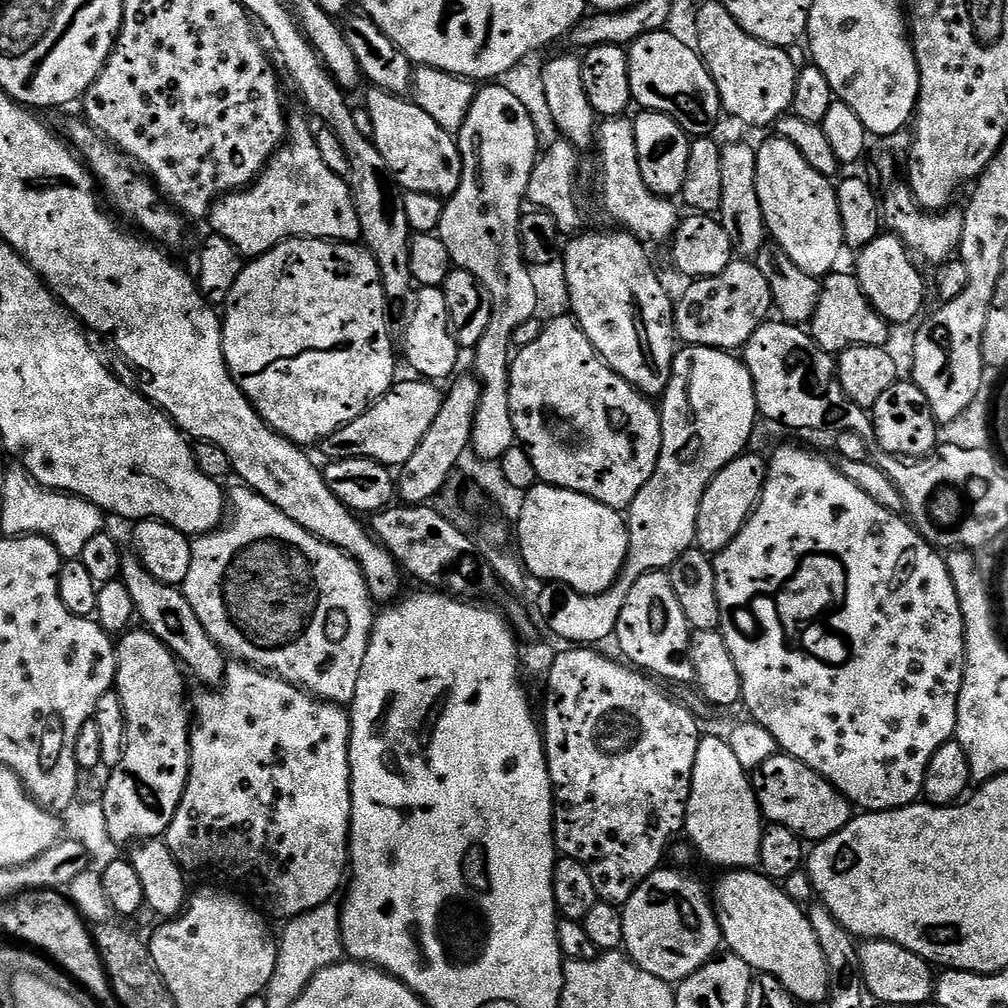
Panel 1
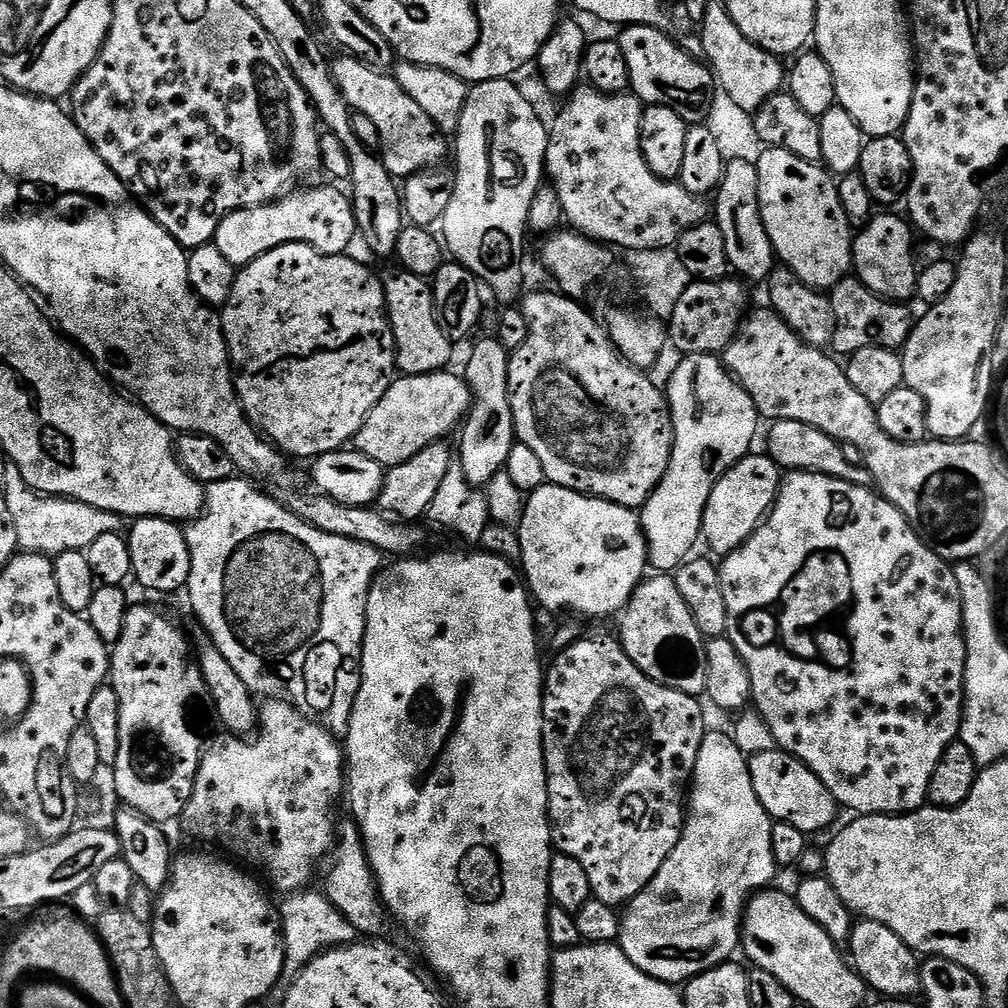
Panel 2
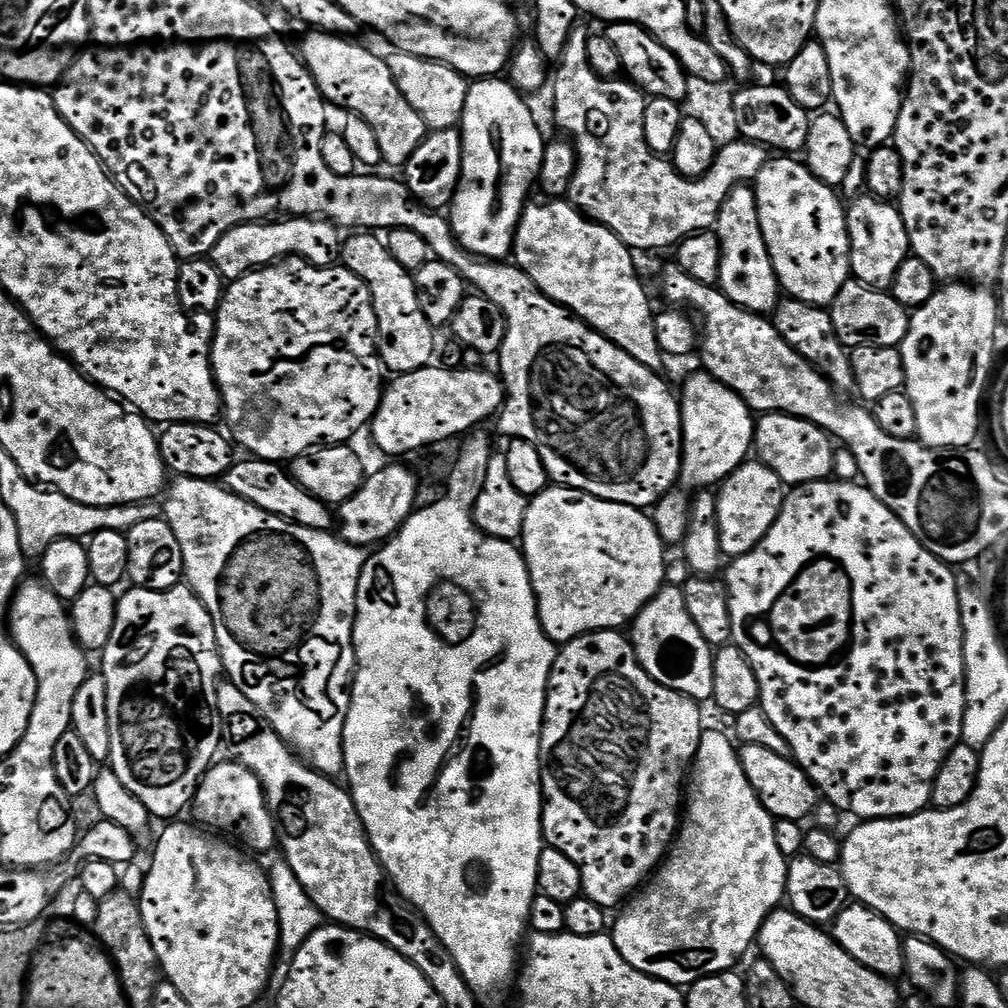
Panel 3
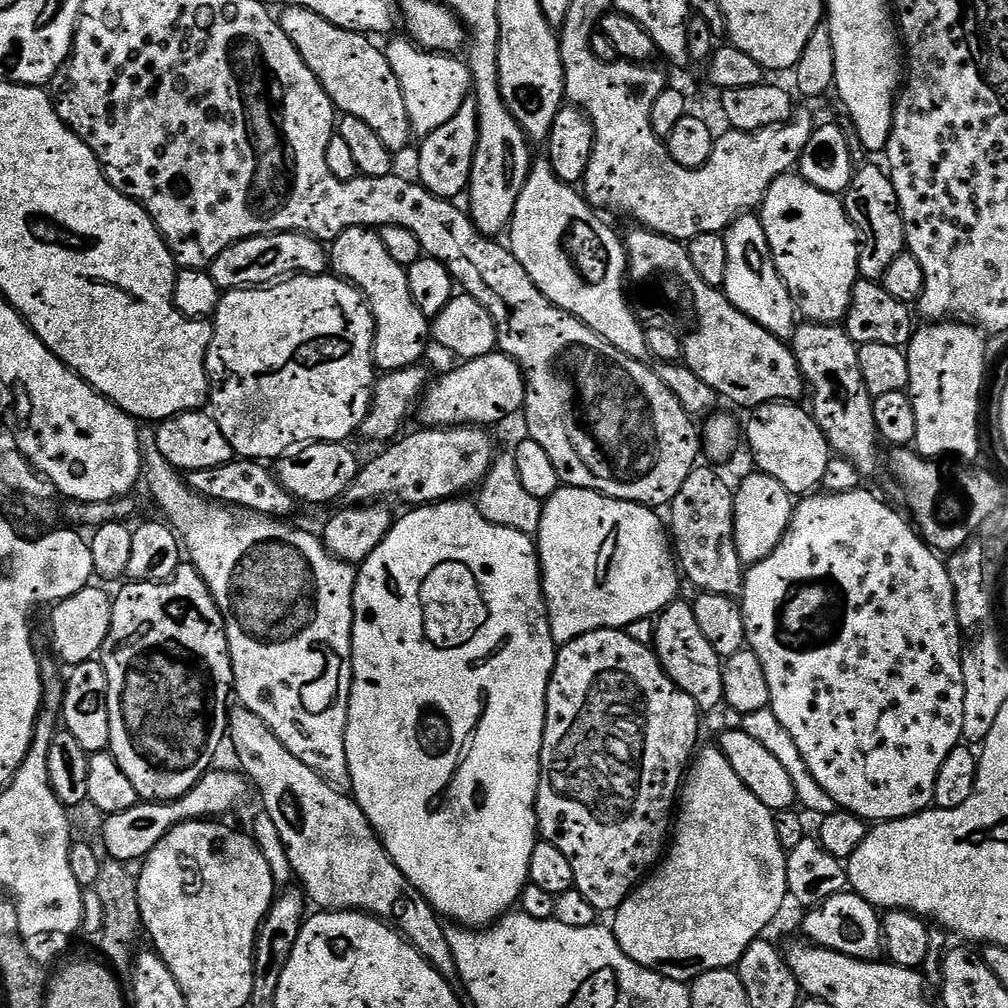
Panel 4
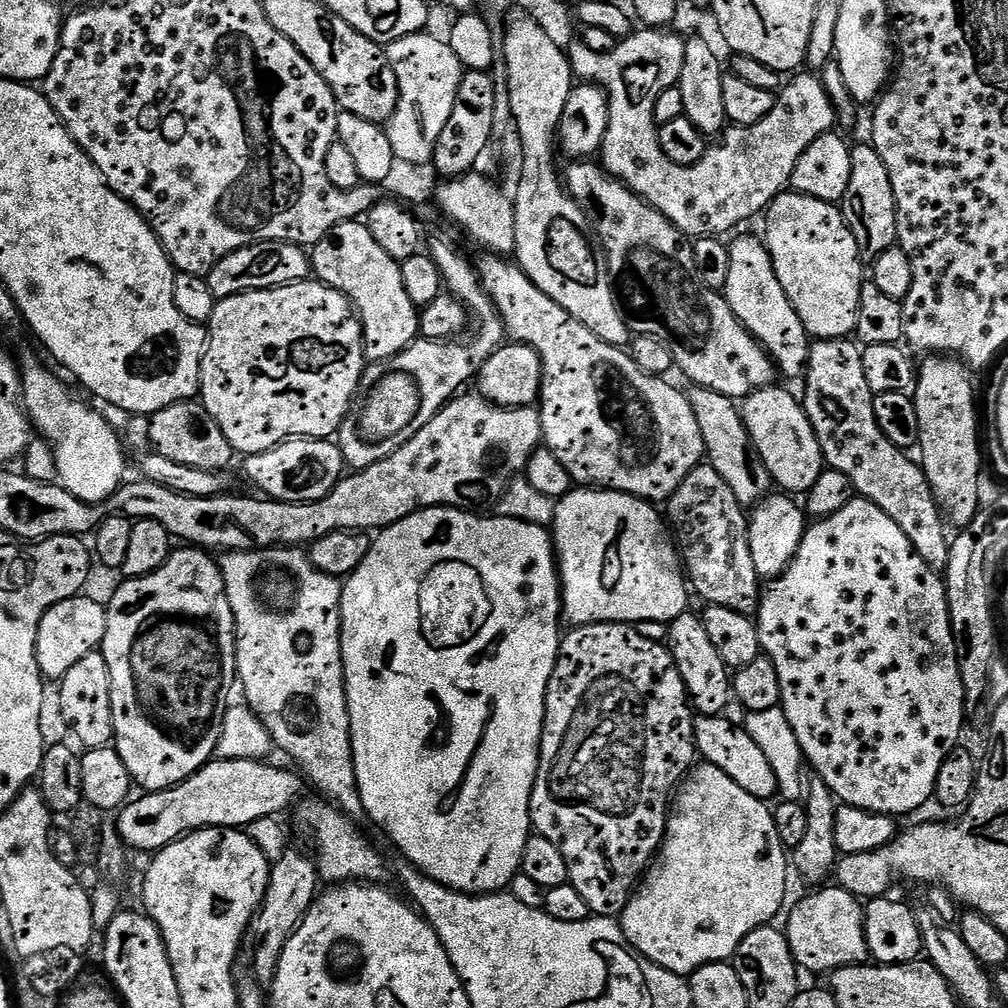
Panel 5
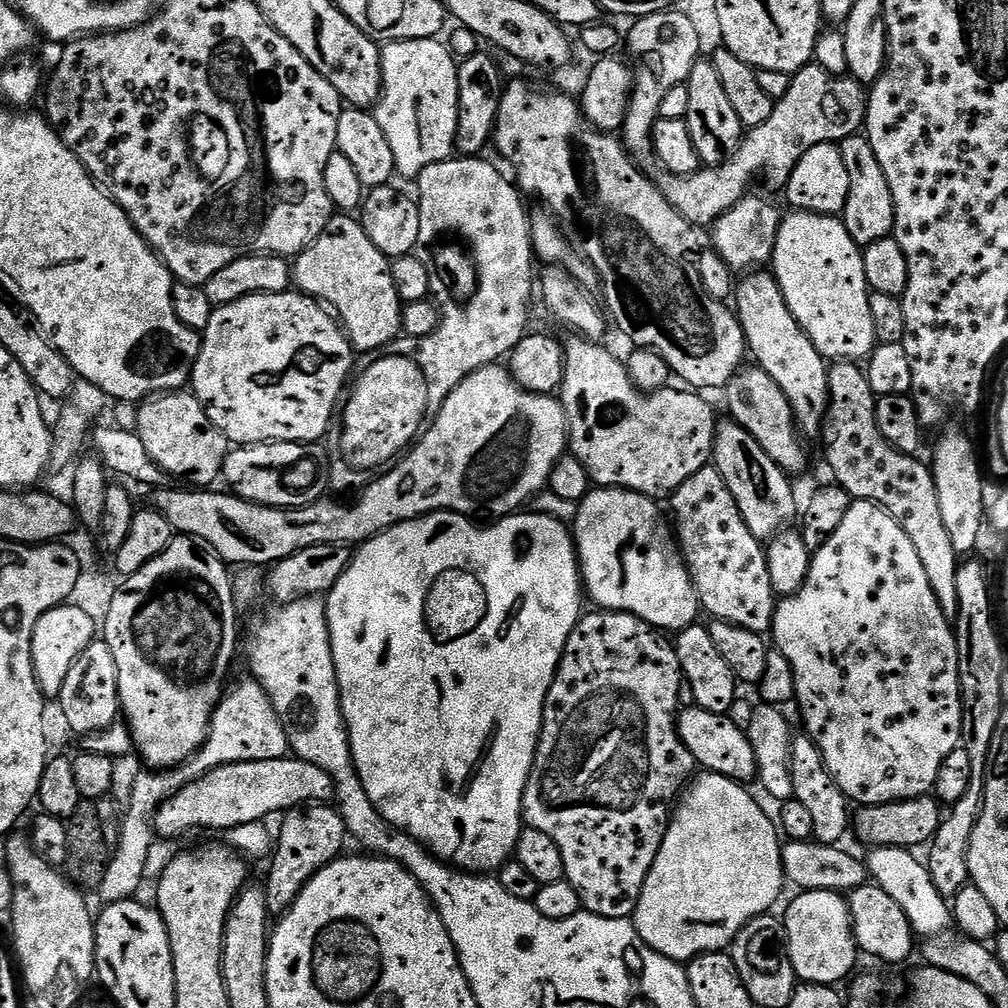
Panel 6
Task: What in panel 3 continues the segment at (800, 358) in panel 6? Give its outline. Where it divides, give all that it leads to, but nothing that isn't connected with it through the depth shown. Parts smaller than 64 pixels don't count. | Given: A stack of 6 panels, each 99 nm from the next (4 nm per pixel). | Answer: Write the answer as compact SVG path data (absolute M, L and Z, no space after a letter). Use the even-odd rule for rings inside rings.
M741 186L730 193L718 214L714 231L722 246L720 291L747 312L775 313L782 299L782 289L762 234L755 187Z

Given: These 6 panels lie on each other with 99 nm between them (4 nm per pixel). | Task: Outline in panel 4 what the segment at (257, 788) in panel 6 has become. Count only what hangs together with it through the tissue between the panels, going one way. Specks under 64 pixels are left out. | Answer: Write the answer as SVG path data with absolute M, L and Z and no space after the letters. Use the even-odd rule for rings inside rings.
M209 770L194 787L186 794L182 794L179 800L167 802L137 802L130 810L125 812L113 812L105 815L103 851L111 859L121 862L128 860L143 861L145 856L162 842L162 838L173 828L175 824L183 824L186 820L203 820L205 818L224 818L227 812L236 808L239 800L244 800L250 793L250 784L239 771L216 772Z

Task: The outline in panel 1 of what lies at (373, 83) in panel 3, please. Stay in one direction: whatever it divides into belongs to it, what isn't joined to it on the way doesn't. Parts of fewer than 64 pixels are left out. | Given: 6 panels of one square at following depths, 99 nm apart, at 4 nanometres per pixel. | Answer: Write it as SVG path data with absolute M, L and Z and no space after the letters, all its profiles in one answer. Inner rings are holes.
M372 88L366 107L374 122L371 136L376 148L386 158L388 171L404 192L421 192L447 198L453 196L462 182L462 158L460 145L453 133L442 130L426 110L400 94ZM408 99L408 100L404 100Z

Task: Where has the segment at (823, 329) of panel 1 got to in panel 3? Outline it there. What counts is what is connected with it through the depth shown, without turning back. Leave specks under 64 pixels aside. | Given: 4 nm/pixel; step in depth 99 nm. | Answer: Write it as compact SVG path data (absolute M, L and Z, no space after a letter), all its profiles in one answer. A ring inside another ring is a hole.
M855 278L848 279L842 286L842 290L838 290L838 298L834 298L834 302L830 306L830 311L832 313L832 331L838 334L840 341L849 350L858 346L866 346L867 344L899 348L900 343L904 341L908 333L909 309L901 306L892 297L891 291L871 288L862 283L861 280Z

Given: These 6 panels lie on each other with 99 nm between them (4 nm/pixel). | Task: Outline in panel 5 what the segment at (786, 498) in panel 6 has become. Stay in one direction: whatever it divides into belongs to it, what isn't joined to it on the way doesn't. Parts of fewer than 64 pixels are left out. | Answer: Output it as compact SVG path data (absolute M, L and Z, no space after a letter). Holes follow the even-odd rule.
M692 386L689 389L686 395L694 410L694 418L698 418L698 430L702 430L707 463L711 464L714 470L718 470L722 478L726 478L726 486L734 490L734 498L738 498L740 504L745 506L759 504L773 491L772 475L768 473L758 450L752 445L737 401L709 388Z

